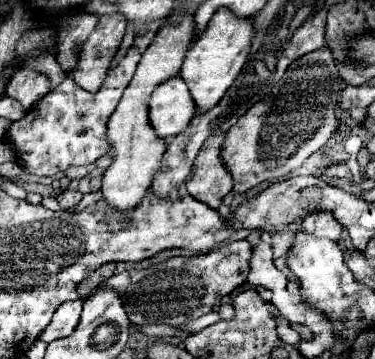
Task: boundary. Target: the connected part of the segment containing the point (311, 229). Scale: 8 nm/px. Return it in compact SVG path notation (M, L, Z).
M314 212L314 214L306 216L302 220L300 228L302 228L302 232L306 232L310 236L330 238L334 242L338 242L342 236L342 226L328 212Z

